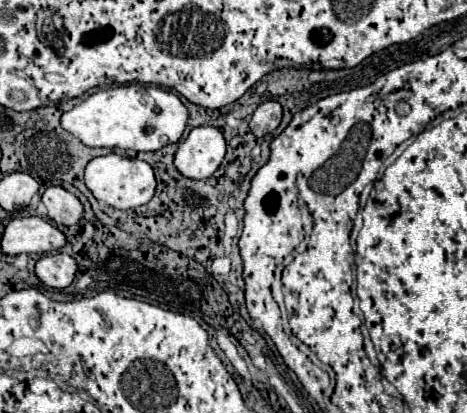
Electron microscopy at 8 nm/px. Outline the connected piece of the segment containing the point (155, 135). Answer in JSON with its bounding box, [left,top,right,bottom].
[62,86,188,152]

